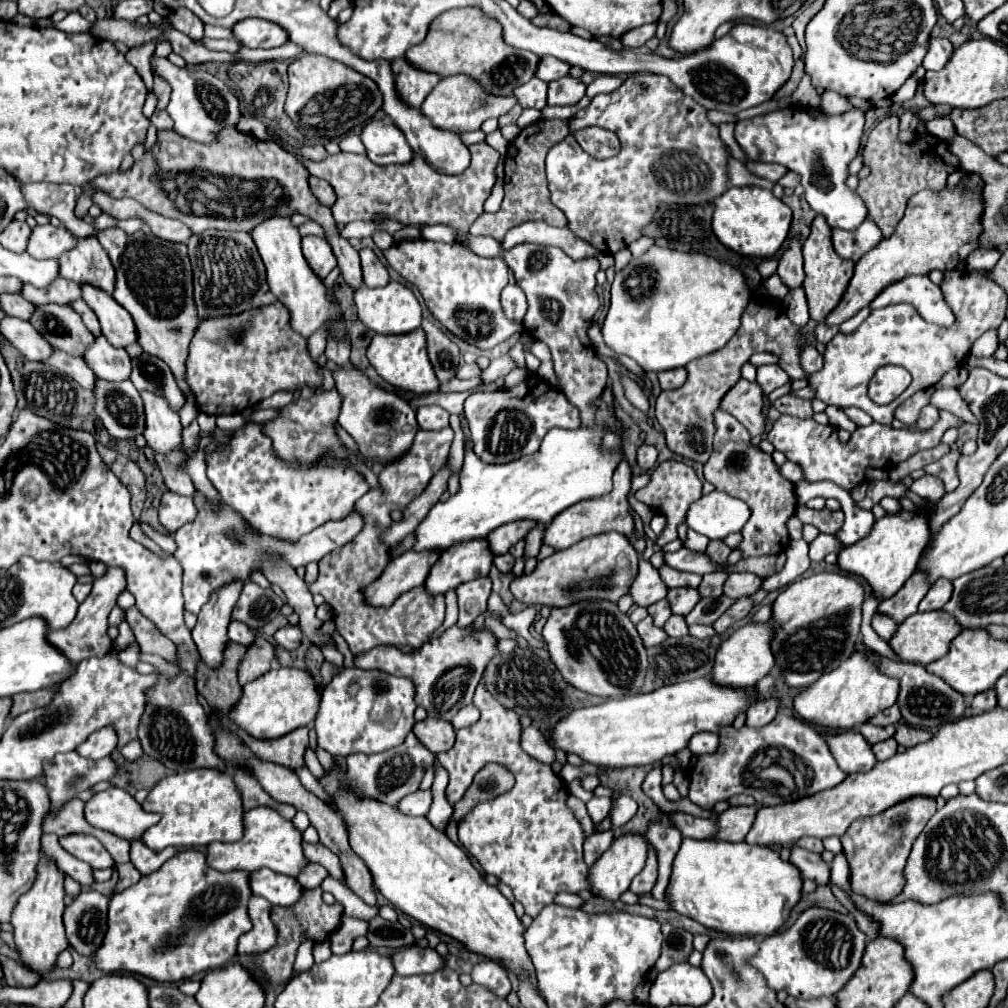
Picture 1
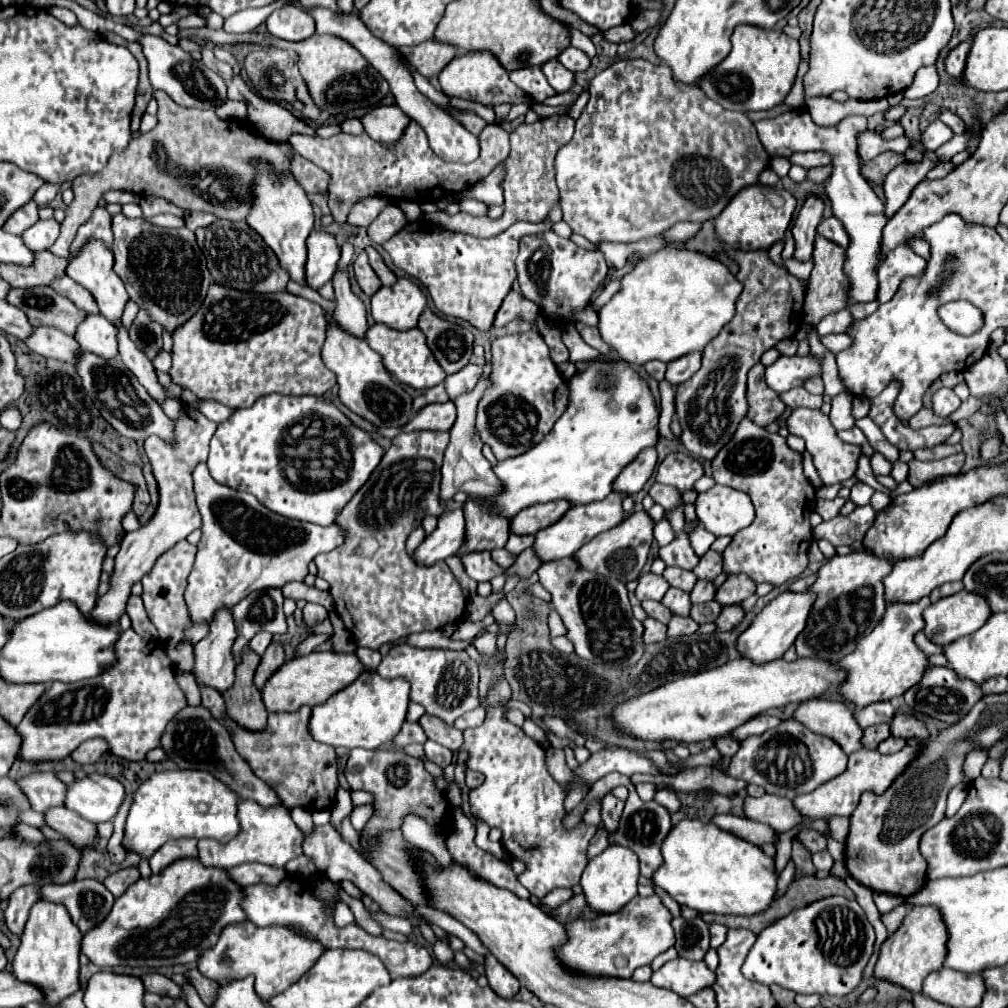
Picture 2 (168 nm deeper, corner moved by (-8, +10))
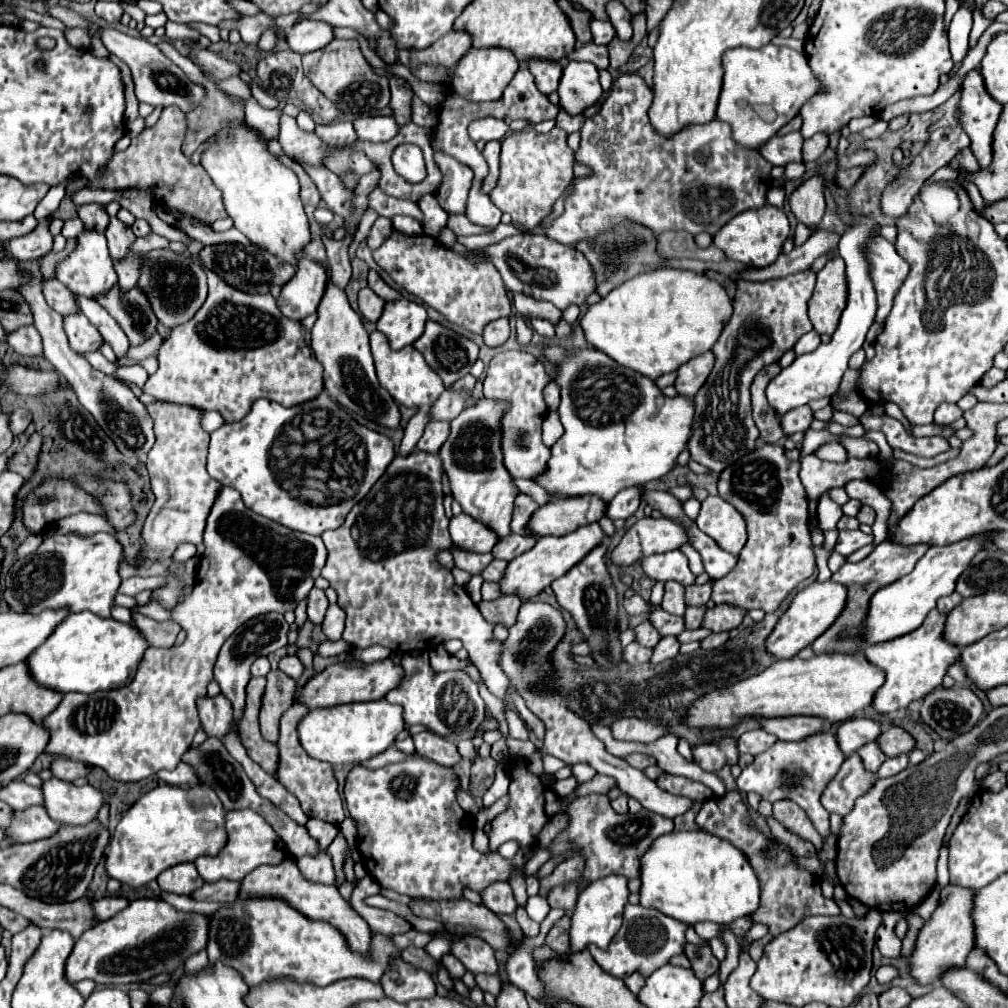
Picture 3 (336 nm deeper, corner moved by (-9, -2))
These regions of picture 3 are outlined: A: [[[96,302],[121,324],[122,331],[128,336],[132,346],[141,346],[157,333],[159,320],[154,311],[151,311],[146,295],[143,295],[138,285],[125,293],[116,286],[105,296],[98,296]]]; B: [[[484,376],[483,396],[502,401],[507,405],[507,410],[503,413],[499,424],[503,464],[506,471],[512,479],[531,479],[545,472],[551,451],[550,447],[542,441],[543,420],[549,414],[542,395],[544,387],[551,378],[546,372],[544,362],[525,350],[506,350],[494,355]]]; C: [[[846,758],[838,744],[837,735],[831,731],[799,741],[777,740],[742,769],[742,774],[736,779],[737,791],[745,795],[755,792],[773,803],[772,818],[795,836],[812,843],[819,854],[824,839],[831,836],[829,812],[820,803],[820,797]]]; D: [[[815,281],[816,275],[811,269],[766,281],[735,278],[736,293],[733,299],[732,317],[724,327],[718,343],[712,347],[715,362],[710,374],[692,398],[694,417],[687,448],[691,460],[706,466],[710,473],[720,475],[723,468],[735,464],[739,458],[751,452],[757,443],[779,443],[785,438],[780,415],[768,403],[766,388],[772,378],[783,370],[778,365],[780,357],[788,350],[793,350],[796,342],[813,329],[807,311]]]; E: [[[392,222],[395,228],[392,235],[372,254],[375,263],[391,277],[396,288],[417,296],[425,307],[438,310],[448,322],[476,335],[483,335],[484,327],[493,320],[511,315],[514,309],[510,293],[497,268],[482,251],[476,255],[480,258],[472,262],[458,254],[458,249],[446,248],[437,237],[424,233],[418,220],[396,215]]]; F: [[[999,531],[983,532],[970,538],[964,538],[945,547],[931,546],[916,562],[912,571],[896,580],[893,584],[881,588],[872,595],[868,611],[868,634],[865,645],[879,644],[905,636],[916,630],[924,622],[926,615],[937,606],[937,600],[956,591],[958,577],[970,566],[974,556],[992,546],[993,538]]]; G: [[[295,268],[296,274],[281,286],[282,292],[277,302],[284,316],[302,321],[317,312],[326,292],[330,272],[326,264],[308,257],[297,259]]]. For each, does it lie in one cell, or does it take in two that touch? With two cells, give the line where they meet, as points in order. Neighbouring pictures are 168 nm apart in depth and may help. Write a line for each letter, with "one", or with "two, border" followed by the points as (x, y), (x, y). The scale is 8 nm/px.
A: one
B: one
C: two, border (773, 803), (780, 799), (791, 799), (801, 809), (823, 839)
D: two, border (777, 363), (762, 367), (749, 387), (752, 419), (758, 430), (759, 442)
E: two, border (394, 229), (414, 235), (423, 233)
F: one
G: one

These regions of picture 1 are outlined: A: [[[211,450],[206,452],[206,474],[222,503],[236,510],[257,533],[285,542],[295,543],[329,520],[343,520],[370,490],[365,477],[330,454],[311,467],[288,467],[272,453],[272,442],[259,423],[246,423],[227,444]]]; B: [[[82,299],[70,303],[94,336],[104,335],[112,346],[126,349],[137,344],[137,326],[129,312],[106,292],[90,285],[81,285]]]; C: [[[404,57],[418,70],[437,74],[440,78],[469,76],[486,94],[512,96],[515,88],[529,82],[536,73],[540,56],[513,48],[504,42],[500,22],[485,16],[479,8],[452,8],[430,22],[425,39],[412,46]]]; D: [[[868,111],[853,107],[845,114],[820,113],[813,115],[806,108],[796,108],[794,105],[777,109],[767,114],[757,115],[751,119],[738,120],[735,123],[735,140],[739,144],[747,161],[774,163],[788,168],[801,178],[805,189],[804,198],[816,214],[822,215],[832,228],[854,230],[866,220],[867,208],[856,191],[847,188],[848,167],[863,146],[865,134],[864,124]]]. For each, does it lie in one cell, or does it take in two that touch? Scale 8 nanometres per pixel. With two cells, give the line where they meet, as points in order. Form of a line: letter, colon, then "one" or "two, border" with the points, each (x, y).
A: one
B: two, border (81, 299), (96, 316), (102, 334)
C: one
D: one

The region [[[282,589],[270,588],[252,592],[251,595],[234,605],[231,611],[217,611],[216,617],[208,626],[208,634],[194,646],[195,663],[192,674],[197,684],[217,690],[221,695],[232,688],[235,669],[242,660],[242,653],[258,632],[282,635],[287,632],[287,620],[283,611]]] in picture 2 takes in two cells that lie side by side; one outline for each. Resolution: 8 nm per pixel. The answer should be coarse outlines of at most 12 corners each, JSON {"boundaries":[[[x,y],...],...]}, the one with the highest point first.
{"boundaries":[[[282,589],[234,605],[235,665],[258,632],[287,632]],[[222,609],[194,646],[197,684],[221,695],[232,688],[237,631]]]}

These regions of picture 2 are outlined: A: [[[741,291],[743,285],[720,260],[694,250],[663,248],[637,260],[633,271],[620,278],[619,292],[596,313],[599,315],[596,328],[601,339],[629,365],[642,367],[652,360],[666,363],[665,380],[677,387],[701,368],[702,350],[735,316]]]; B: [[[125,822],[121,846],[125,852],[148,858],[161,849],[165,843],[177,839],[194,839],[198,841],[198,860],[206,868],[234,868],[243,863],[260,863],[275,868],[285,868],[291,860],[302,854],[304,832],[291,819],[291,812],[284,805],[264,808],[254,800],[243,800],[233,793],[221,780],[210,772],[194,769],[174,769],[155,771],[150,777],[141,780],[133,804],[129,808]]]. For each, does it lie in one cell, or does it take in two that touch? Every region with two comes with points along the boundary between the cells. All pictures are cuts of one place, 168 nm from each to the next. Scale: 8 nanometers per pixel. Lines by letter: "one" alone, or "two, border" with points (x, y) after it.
A: two, border (701, 351), (685, 353), (666, 363)
B: two, border (240, 802), (236, 805), (239, 829), (233, 837), (226, 842), (209, 837), (198, 841)

